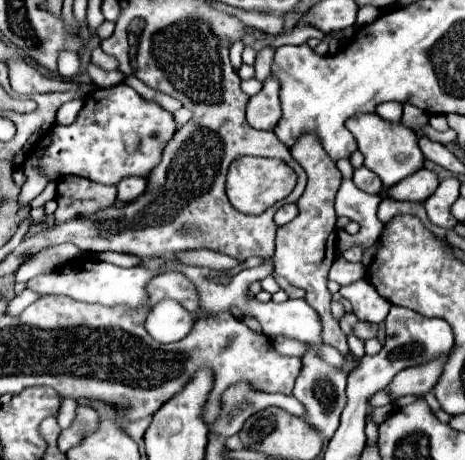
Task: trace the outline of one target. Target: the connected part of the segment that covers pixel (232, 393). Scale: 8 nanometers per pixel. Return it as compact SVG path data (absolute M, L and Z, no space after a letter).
M234 385L224 393L222 399L222 417L218 421L214 421L214 425L210 425L210 431L222 433L222 437L230 437L234 433L238 433L244 425L244 421L266 409L266 407L280 407L286 409L288 413L294 413L298 417L306 415L304 405L300 405L300 401L292 395L282 395L282 393L262 393L262 391L254 391L248 385Z

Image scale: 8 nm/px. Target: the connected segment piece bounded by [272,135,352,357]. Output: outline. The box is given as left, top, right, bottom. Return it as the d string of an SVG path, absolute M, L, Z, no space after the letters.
M304 135L296 141L296 145L290 149L292 157L304 167L306 175L308 175L308 185L302 193L302 197L298 199L298 215L296 219L292 219L290 223L278 227L276 233L276 253L272 257L274 261L274 273L286 277L288 283L298 285L306 291L306 301L320 313L322 317L322 335L324 335L324 343L330 343L332 347L336 347L342 355L352 357L348 351L348 343L346 343L346 335L340 331L338 321L334 319L334 315L330 313L330 291L326 287L326 275L328 269L334 263L336 257L336 215L334 215L334 193L338 191L338 185L342 181L342 175L336 167L336 163L328 157L328 153L322 149L320 141L314 135Z

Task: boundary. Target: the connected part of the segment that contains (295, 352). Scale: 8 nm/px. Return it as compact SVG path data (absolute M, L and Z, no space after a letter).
M276 337L276 339L270 339L270 343L274 345L274 349L282 355L288 355L288 357L302 357L302 353L306 351L306 345L298 343L298 341L290 341L290 339L284 339L284 337Z

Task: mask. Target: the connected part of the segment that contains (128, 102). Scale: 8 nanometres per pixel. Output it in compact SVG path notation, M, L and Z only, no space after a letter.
M120 83L86 95L84 107L68 127L52 127L50 145L32 153L34 165L48 181L58 175L78 175L102 185L118 185L126 177L146 179L160 163L166 143L176 133L174 115L160 105L142 99L132 87Z

